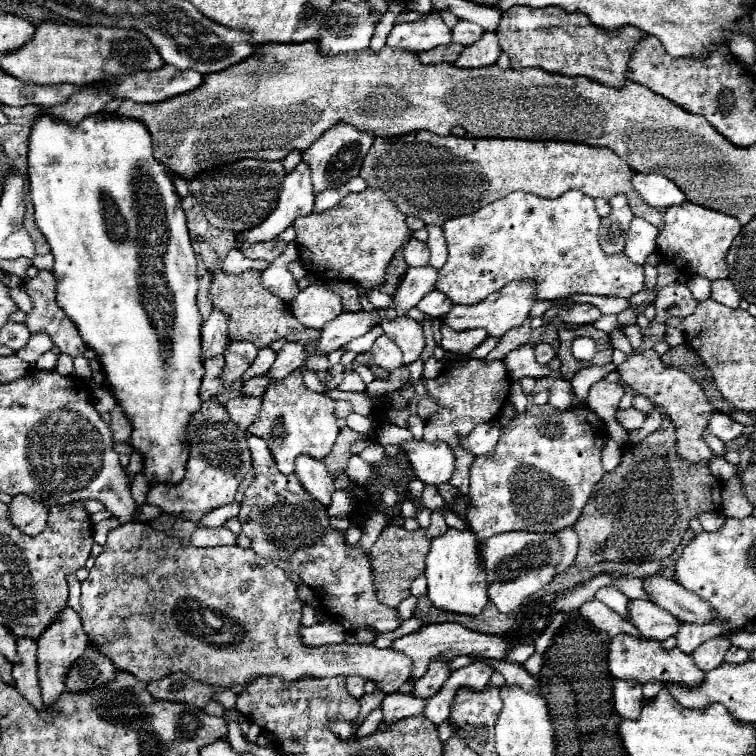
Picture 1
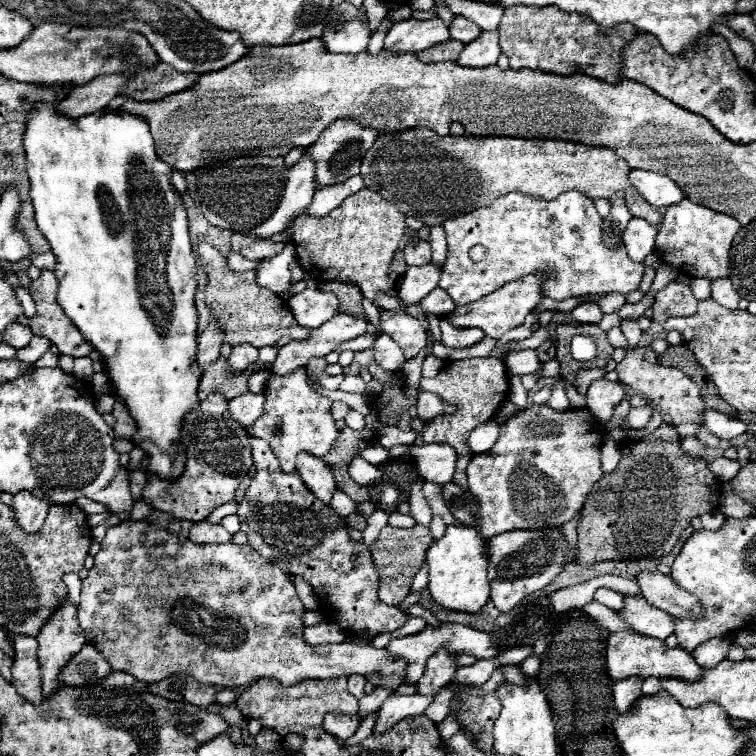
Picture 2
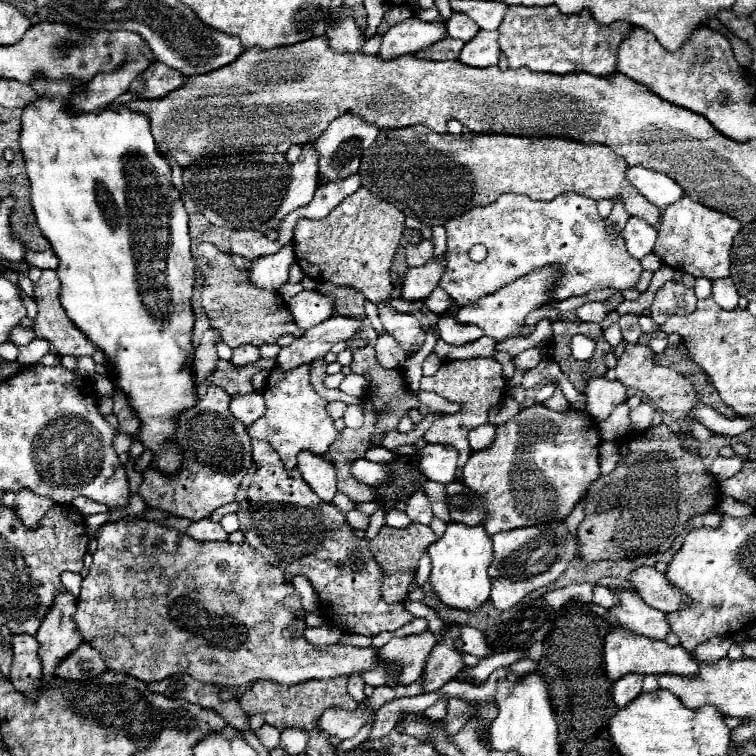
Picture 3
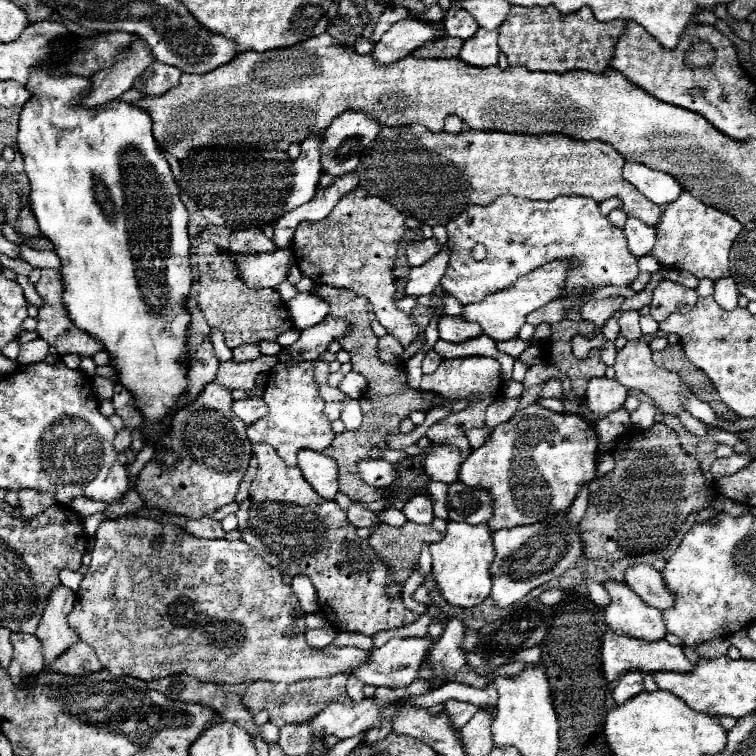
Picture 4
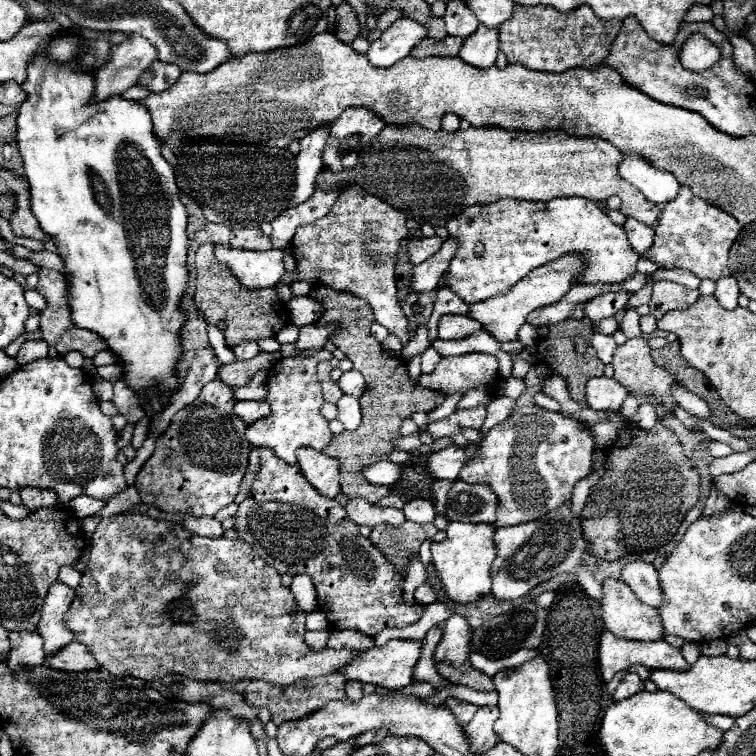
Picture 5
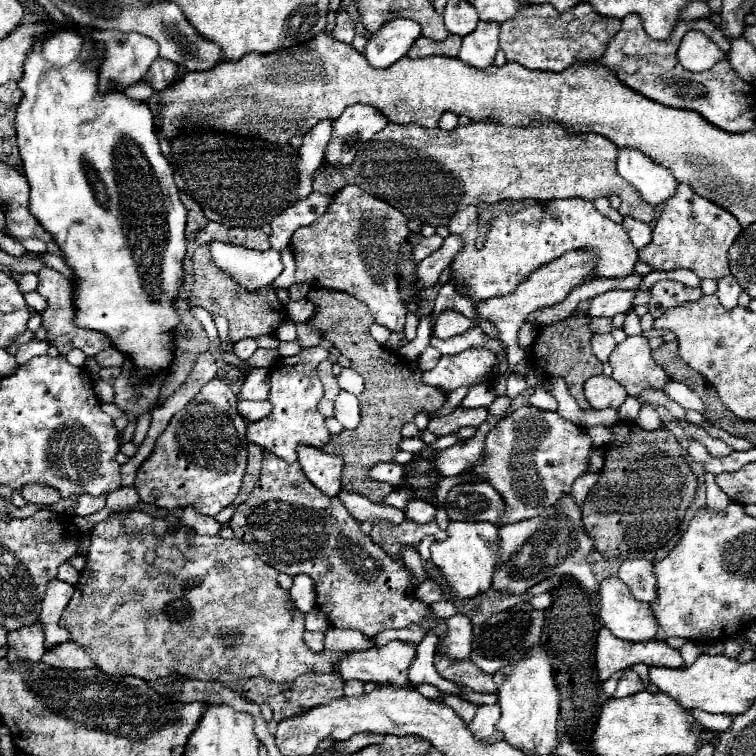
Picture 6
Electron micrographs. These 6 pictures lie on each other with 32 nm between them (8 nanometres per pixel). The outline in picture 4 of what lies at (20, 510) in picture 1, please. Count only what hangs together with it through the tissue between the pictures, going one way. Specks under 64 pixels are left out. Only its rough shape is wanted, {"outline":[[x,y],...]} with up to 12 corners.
{"outline":[[20,490],[22,520],[34,520],[56,504],[54,496]]}

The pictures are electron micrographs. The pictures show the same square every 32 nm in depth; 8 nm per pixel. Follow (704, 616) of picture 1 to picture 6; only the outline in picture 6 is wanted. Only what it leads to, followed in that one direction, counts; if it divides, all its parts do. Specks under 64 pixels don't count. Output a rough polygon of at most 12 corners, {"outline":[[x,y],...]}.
{"outline":[[644,558],[622,562],[618,576],[636,596],[652,604],[656,576]]}

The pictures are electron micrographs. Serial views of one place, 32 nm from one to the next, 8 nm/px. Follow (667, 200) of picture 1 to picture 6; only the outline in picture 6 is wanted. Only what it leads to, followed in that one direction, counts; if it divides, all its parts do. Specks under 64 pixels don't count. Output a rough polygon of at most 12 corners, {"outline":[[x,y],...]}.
{"outline":[[620,148],[618,172],[648,204],[660,206],[678,186],[638,150]]}

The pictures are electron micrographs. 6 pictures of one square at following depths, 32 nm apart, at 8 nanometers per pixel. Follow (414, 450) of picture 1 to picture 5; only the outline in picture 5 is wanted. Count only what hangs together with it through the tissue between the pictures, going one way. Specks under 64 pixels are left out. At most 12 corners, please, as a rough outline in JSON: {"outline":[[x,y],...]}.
{"outline":[[446,446],[428,456],[436,480],[456,480],[478,446]]}

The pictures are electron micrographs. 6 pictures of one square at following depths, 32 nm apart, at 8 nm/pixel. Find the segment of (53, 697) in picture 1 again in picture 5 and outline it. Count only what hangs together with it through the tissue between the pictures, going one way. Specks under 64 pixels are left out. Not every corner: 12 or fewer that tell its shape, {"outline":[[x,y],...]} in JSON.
{"outline":[[62,582],[48,590],[38,634],[44,656],[76,640],[64,624],[74,590]]}

